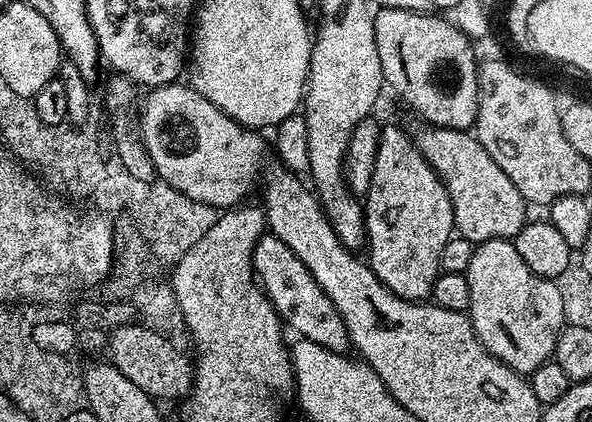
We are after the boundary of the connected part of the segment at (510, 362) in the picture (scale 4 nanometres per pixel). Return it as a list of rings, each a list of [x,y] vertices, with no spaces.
[[[487,240],[475,245],[474,258],[470,258],[466,275],[470,282],[470,306],[466,315],[472,321],[476,337],[490,355],[521,374],[531,374],[555,357],[558,334],[565,326],[558,286],[555,280],[534,274],[534,270],[522,262],[512,240]]]

